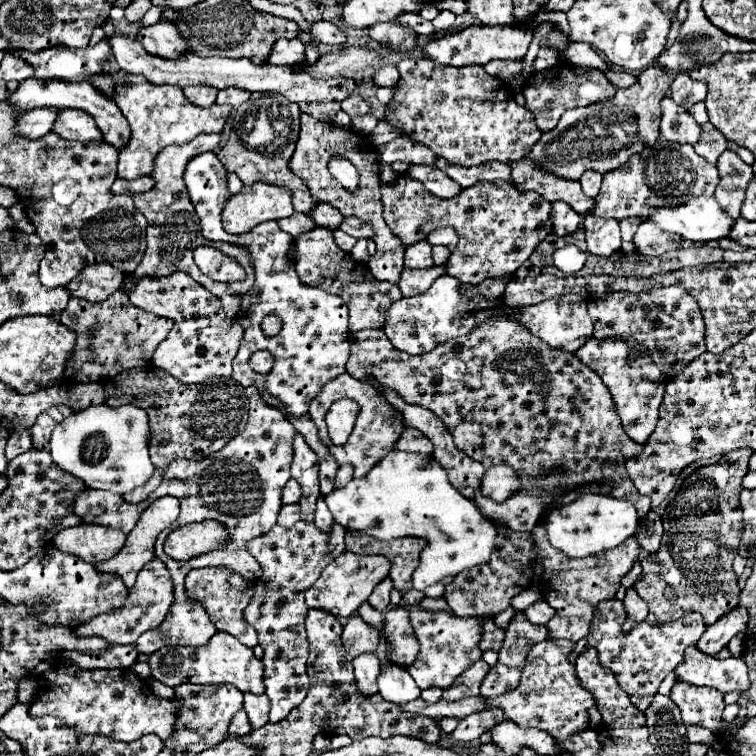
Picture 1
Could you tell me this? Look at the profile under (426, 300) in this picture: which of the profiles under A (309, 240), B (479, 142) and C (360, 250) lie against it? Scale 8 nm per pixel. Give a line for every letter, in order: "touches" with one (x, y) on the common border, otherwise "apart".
A: touches (388, 309)
B: apart
C: apart

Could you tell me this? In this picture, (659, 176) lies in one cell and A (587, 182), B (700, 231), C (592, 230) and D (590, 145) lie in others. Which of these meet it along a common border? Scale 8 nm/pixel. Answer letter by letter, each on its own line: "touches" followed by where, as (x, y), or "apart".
A: touches (600, 186)
B: touches (678, 204)
C: touches (603, 217)
D: touches (630, 157)

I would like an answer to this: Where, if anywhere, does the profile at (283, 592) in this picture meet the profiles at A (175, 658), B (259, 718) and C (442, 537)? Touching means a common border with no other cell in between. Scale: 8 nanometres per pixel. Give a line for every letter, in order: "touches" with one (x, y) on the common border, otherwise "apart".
A: touches (263, 675)
B: touches (269, 705)
C: touches (341, 526)

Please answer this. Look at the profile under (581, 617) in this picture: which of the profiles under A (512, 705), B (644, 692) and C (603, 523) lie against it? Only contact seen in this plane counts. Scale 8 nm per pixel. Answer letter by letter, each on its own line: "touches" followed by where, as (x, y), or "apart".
A: touches (562, 638)
B: touches (593, 613)
C: touches (578, 558)

